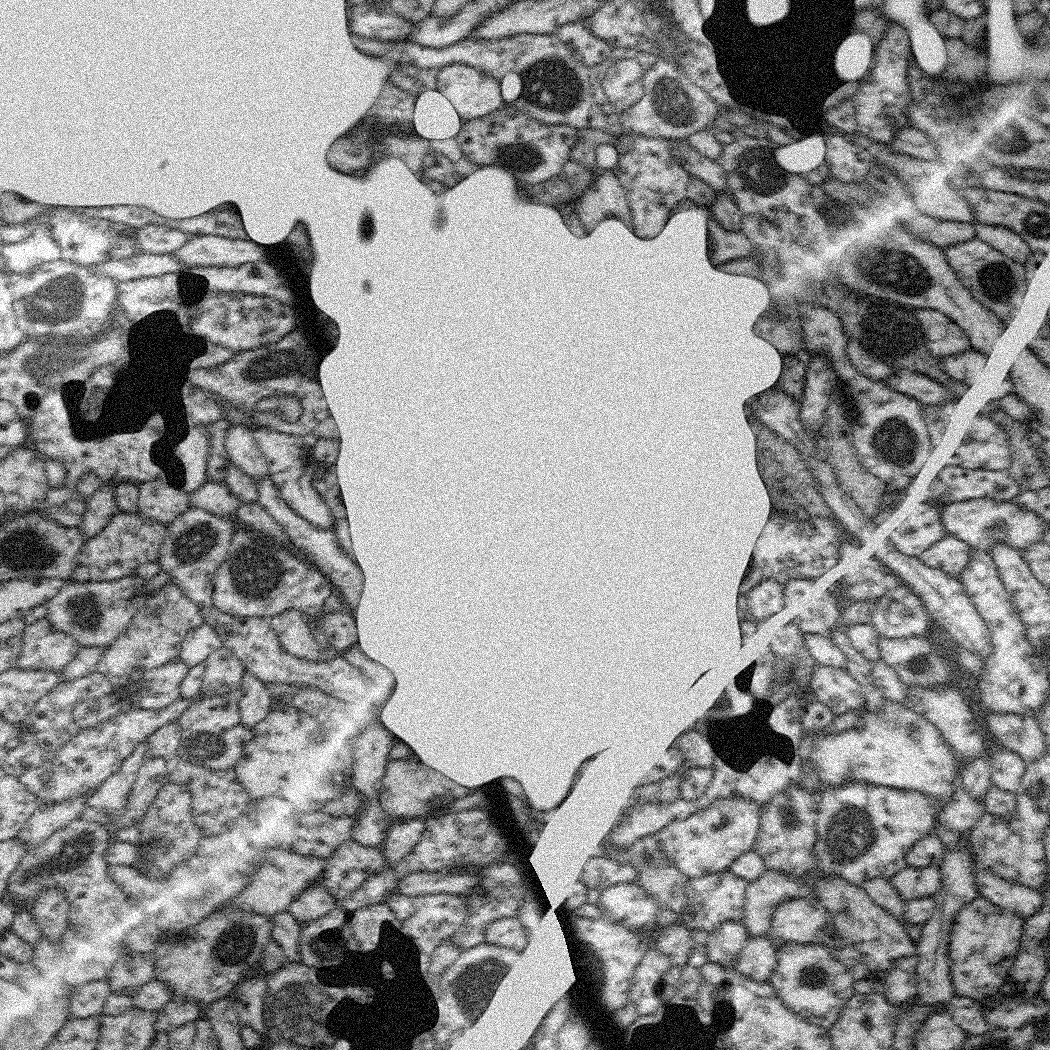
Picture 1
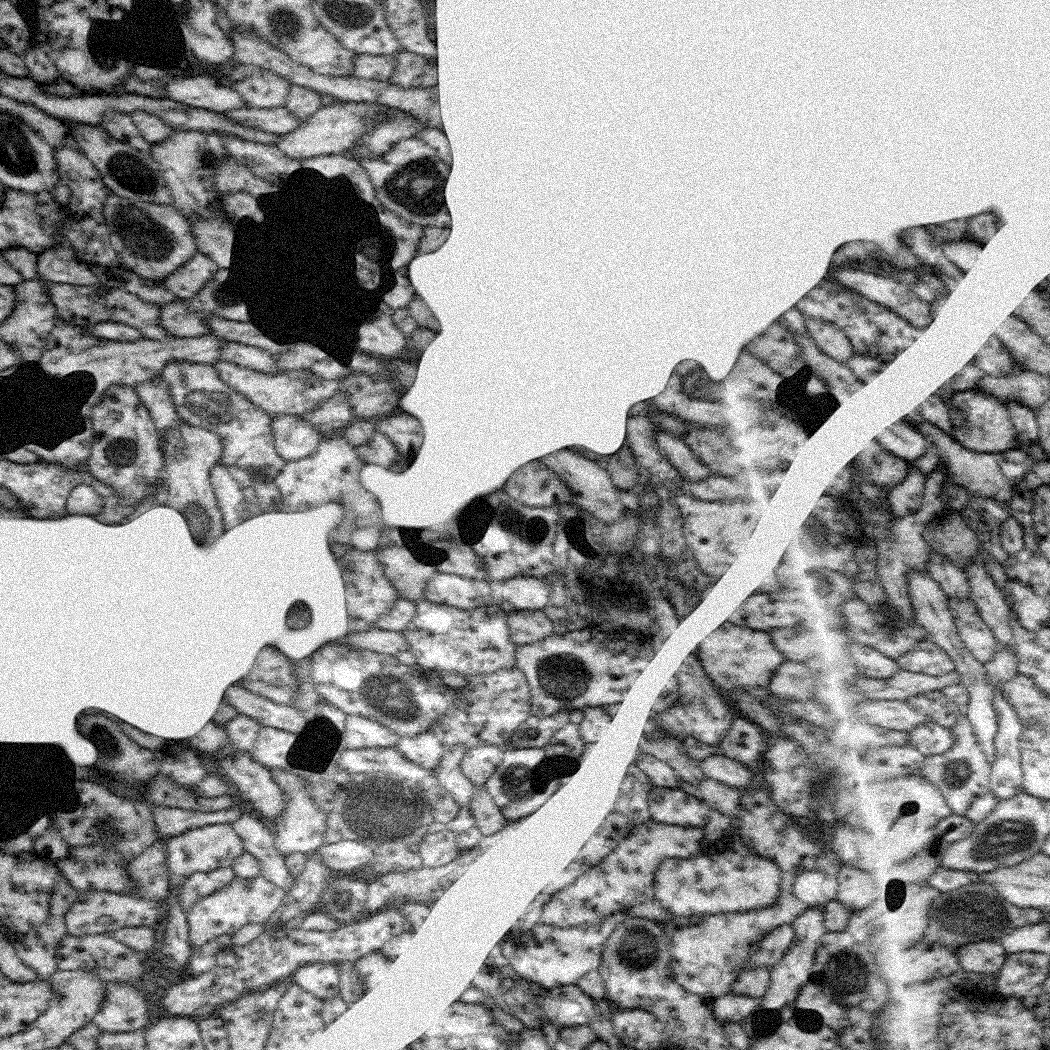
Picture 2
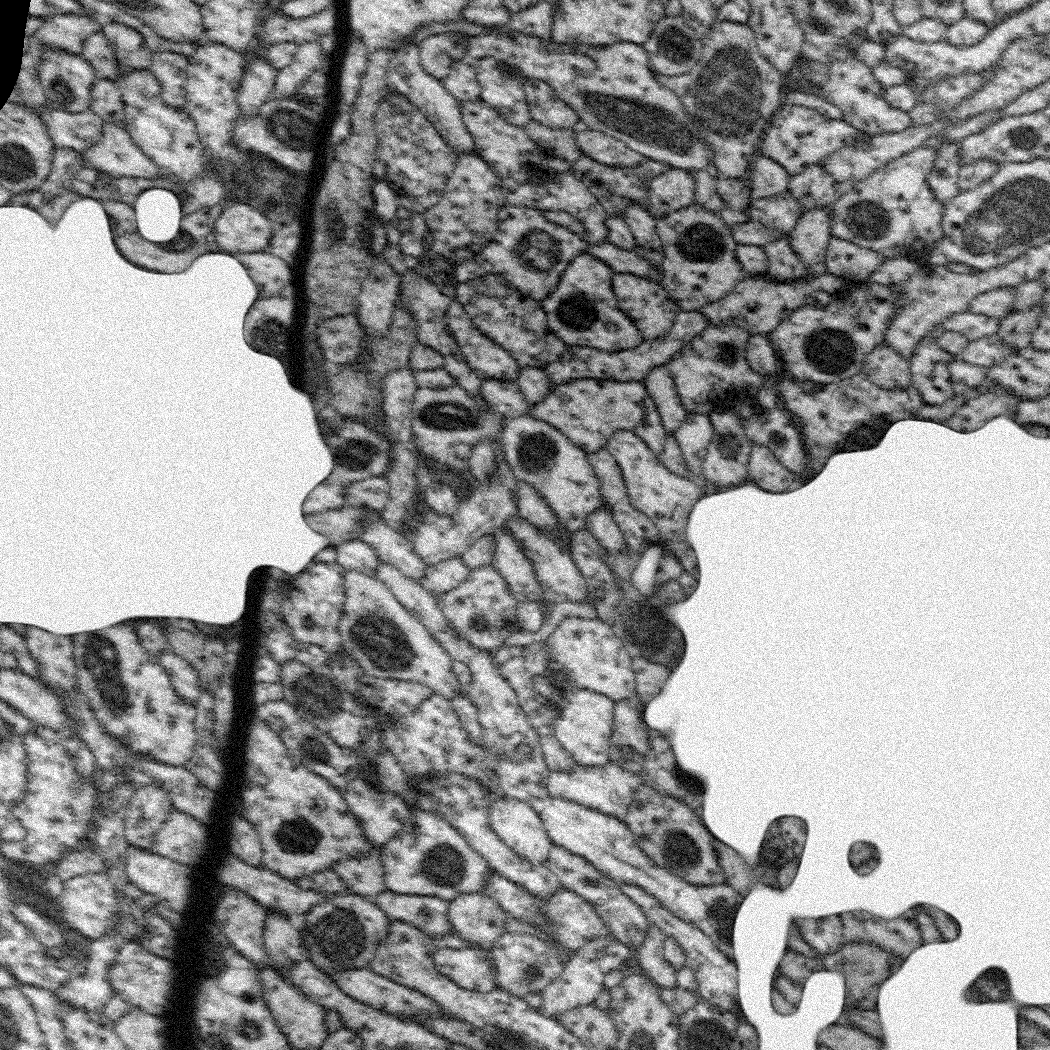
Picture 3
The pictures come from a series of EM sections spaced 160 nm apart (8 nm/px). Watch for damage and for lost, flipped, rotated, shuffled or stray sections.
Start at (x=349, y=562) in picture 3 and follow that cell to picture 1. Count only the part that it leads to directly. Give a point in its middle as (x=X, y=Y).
(x=655, y=181)

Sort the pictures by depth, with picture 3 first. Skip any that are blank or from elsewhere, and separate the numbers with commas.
3, 1, 2

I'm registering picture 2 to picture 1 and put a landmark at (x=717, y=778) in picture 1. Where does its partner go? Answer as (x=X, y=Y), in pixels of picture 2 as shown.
(x=572, y=899)

